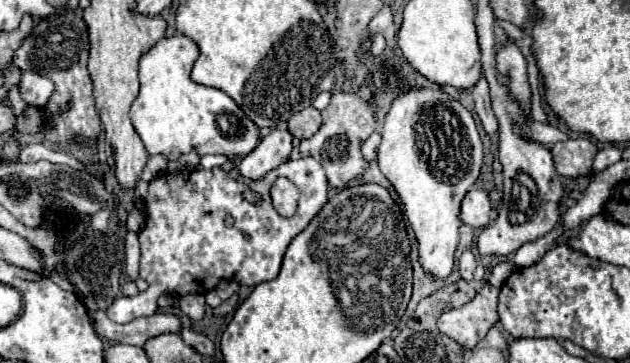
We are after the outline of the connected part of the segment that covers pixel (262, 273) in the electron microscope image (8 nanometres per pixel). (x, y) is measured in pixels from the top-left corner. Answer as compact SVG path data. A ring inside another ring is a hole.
M299 159L299 161L285 161L273 171L269 171L263 179L253 181L251 185L245 185L241 181L235 181L223 171L221 167L215 169L203 169L199 165L187 165L175 173L163 173L149 181L149 189L145 195L145 229L139 233L141 243L141 277L149 283L149 289L135 295L135 297L117 297L113 305L107 309L109 319L115 323L129 323L137 317L149 317L157 313L157 299L161 295L189 295L189 293L207 293L215 289L215 285L221 279L235 279L243 287L255 287L263 281L271 281L279 275L281 261L285 255L285 249L289 247L291 239L299 235L309 221L321 211L321 207L327 203L327 177L317 159ZM277 177L291 179L301 195L299 195L299 209L293 217L285 219L277 211L273 211L269 189ZM247 191L257 193L261 197L259 205L253 205L247 199ZM225 217L233 217L233 225L225 225Z

